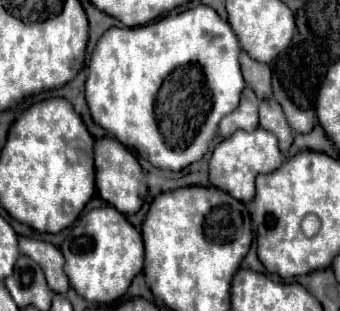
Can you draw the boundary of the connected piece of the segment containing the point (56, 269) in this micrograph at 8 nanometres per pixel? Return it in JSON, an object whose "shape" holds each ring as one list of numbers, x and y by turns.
{"shape":[[20,236,20,252,26,254,28,258,32,258,36,264,40,264,52,292,56,292,56,294,68,292,70,284,64,274,64,256,60,254,60,250,56,246,42,242,42,240]]}

